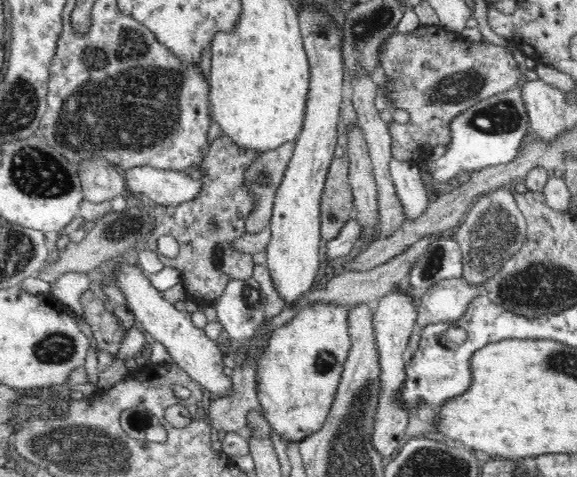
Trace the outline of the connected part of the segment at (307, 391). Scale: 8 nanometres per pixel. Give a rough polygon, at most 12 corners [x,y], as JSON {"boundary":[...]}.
{"boundary":[[349,310],[275,330],[255,394],[285,442],[323,428],[351,350]]}

